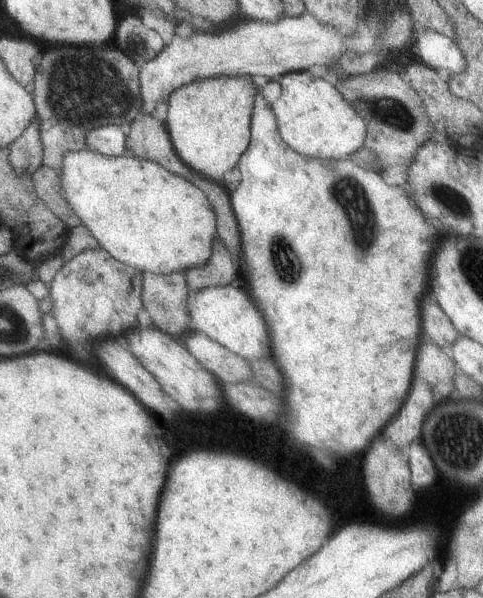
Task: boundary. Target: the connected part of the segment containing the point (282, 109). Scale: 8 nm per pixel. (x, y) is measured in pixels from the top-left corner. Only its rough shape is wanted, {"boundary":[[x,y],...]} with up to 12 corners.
{"boundary":[[280,80],[280,138],[298,154],[346,160],[366,122],[332,80]]}

